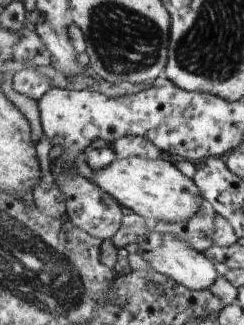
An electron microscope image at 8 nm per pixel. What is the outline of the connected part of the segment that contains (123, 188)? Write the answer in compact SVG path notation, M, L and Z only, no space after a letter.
M165 156L156 160L142 157L118 158L108 168L93 172L92 182L124 207L142 215L152 225L188 220L200 210L200 204L205 199L195 180L182 174Z

